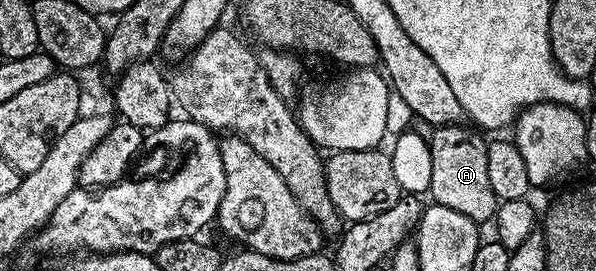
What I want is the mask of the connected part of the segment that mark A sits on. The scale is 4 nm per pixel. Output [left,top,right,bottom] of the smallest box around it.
[429,125,500,225]

